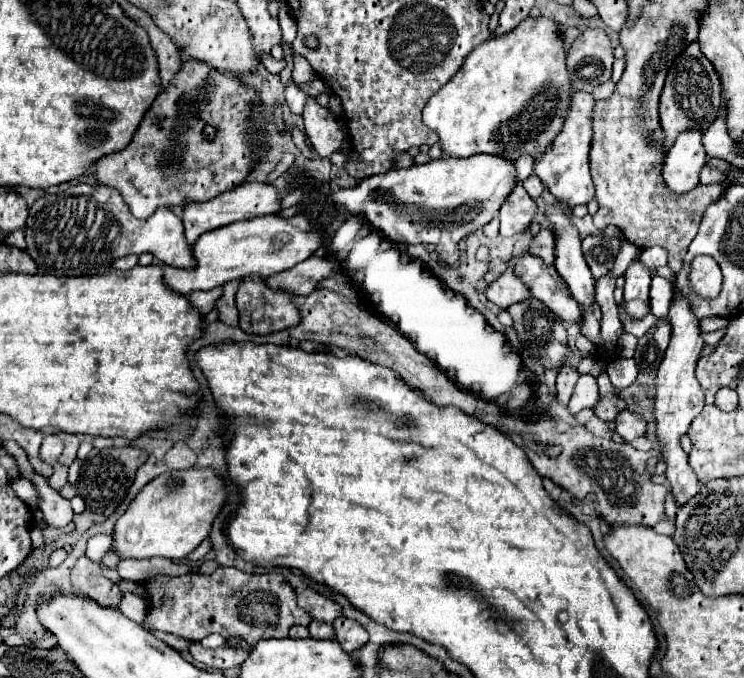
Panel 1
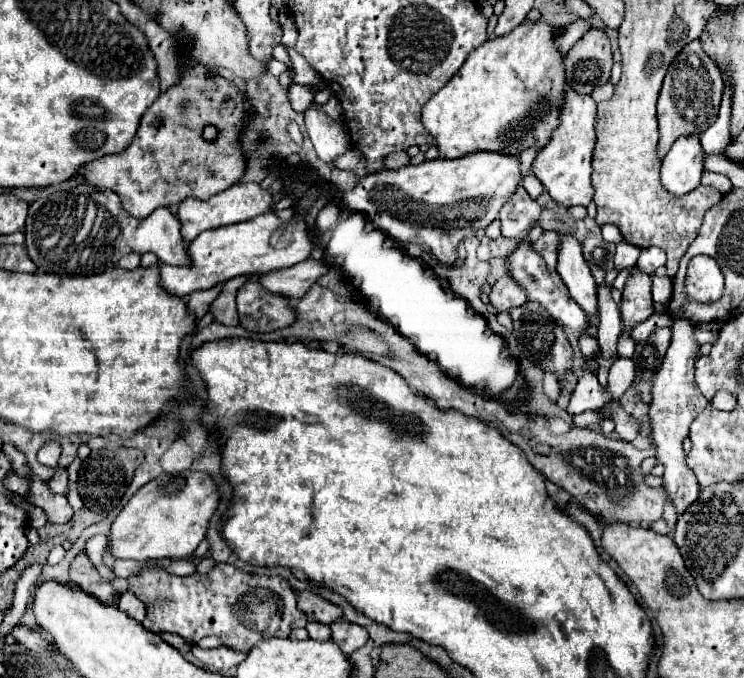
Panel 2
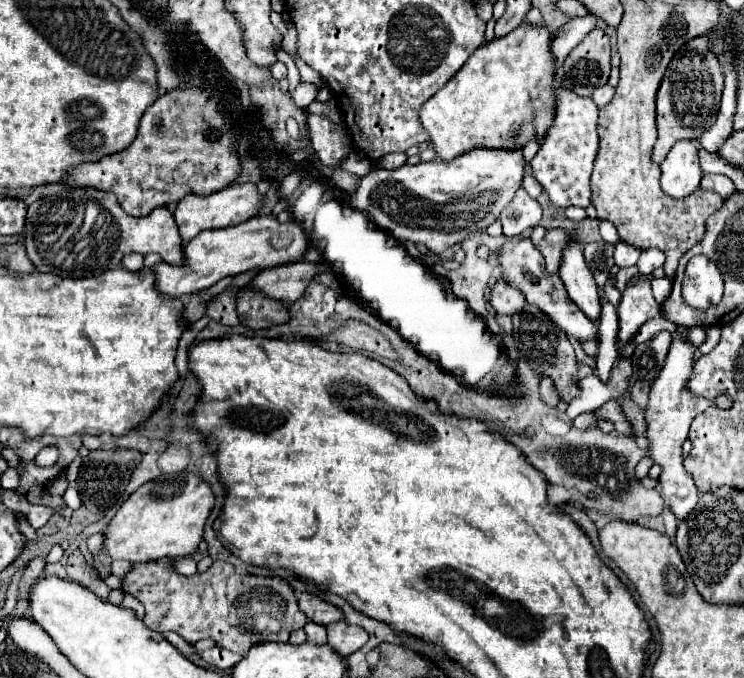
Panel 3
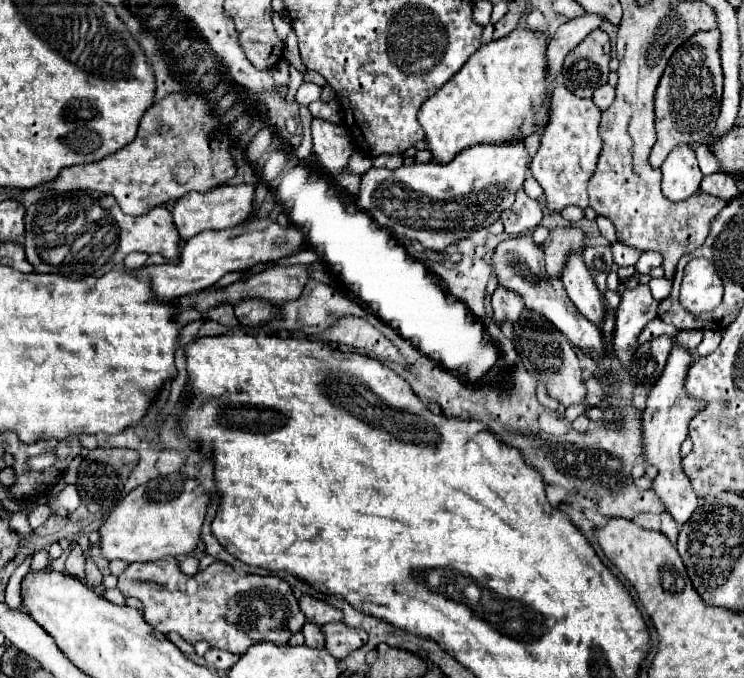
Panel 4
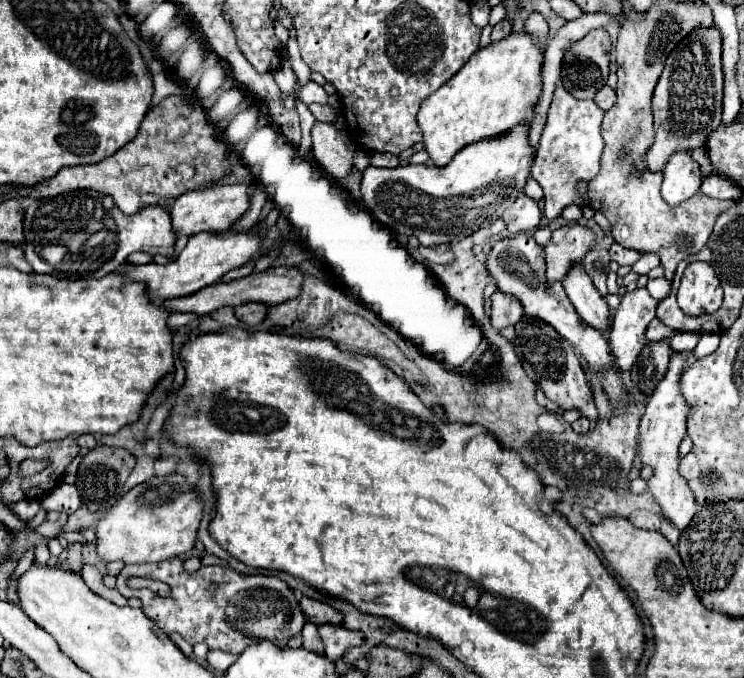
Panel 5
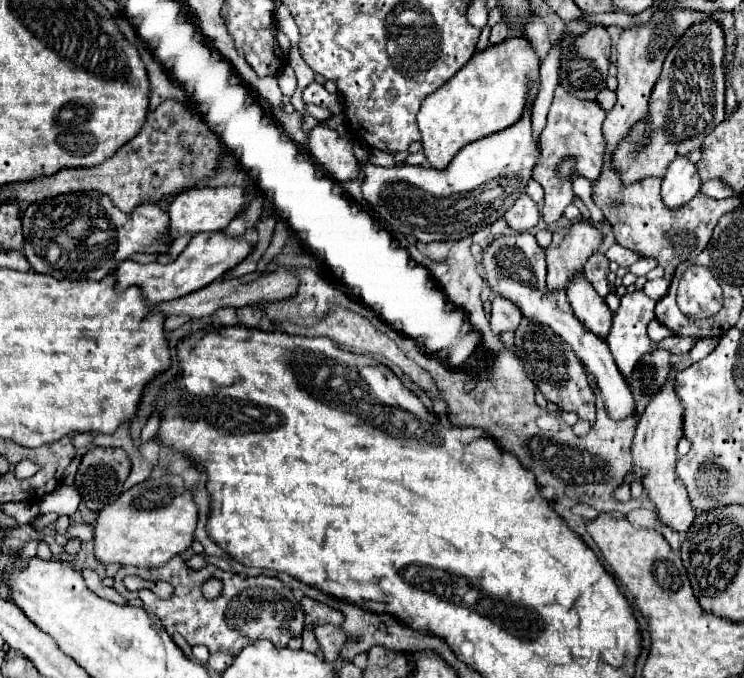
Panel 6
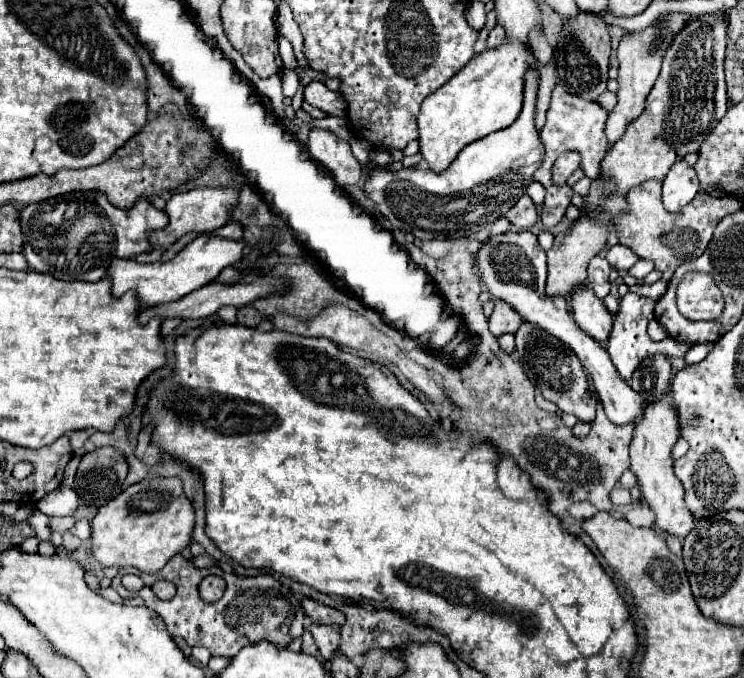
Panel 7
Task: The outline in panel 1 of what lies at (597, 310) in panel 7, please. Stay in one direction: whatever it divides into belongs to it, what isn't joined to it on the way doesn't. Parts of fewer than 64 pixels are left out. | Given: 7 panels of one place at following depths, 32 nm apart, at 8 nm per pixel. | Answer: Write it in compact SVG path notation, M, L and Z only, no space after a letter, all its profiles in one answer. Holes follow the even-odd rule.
M546 206L546 218L556 238L554 268L568 282L574 300L586 308L594 302L594 278L580 250L580 234L562 206Z

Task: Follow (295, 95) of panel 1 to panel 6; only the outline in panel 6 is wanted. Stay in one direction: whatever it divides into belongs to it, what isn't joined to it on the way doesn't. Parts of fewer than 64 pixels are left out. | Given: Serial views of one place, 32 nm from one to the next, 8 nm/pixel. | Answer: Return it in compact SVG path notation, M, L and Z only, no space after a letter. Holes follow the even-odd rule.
M312 82L312 84L304 88L302 100L304 100L306 104L318 104L318 106L330 108L332 114L342 114L342 102L340 102L340 96L338 96L338 94L326 92L326 88L321 84L316 84L316 82Z

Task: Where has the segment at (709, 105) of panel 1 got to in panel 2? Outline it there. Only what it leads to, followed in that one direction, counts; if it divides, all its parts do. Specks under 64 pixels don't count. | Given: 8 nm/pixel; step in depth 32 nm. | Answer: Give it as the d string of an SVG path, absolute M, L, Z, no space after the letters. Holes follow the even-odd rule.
M694 40L692 44L684 46L680 56L676 56L676 60L670 64L664 78L664 86L660 90L660 98L658 98L658 124L660 124L658 156L660 158L668 154L668 150L672 148L678 136L702 134L702 128L708 128L714 124L718 116L720 100L722 100L720 90L724 90L720 68L712 64L710 56L704 56L700 42Z

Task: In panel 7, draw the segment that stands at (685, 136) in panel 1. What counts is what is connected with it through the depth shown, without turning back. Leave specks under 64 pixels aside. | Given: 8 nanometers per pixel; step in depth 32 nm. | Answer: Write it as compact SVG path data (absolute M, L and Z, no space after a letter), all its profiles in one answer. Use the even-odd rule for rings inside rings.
M678 160L672 164L668 176L662 182L662 202L670 212L676 212L688 206L694 196L700 192L700 182L694 166L686 164L686 160Z

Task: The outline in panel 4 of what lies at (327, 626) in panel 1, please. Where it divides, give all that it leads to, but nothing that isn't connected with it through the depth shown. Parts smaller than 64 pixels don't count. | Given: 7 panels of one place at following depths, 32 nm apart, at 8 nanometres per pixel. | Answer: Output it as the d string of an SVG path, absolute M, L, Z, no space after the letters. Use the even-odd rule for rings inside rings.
M308 622L308 624L304 624L302 632L306 636L306 644L312 644L316 648L324 648L324 634L322 634L322 628L318 624Z

